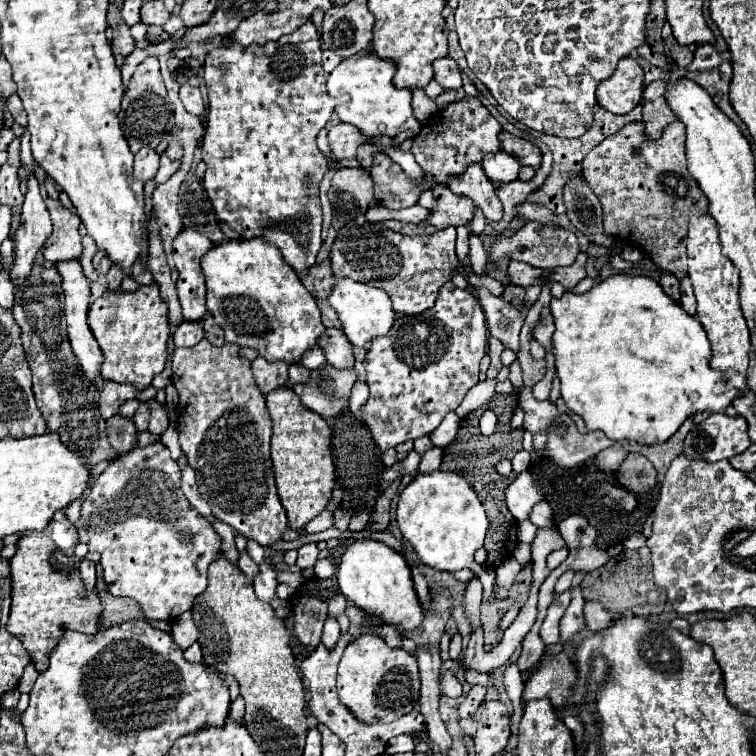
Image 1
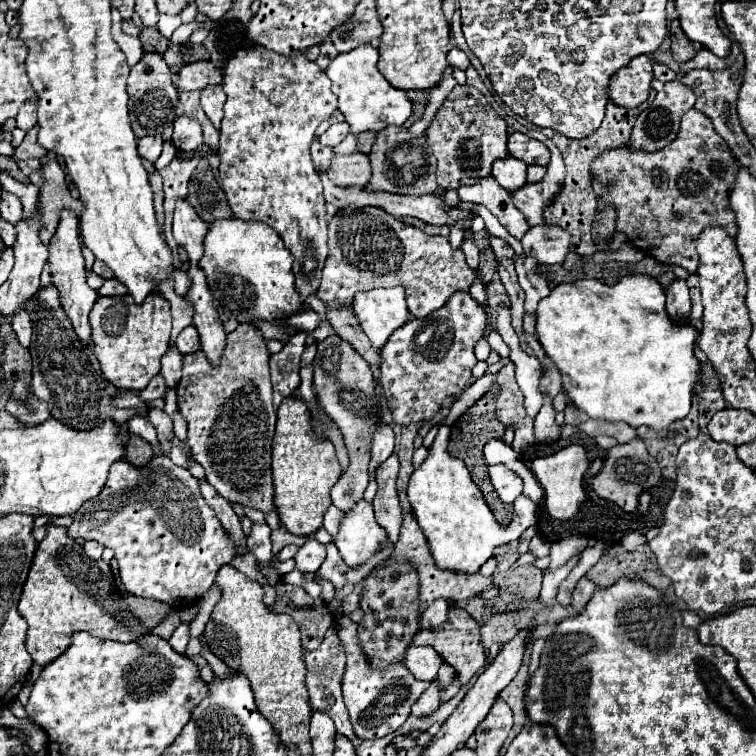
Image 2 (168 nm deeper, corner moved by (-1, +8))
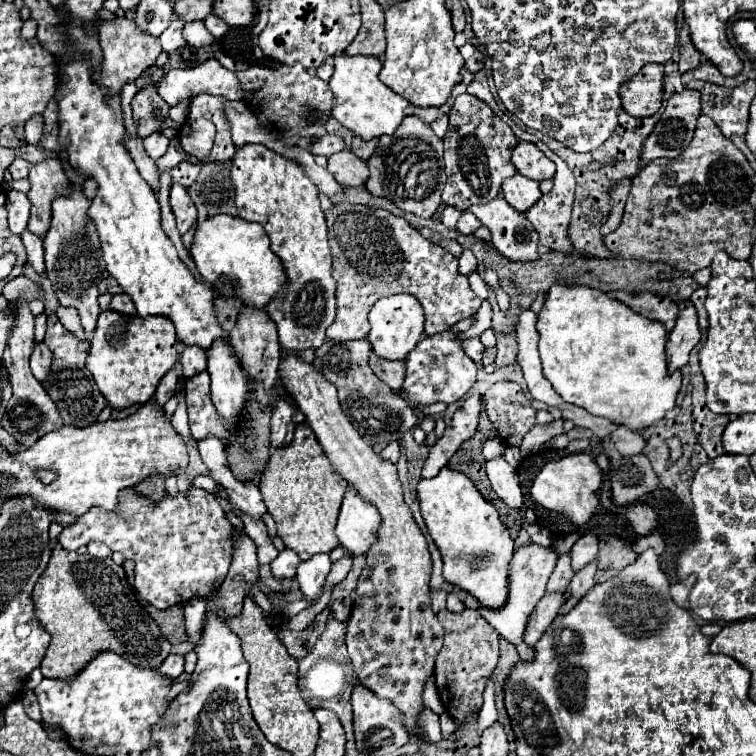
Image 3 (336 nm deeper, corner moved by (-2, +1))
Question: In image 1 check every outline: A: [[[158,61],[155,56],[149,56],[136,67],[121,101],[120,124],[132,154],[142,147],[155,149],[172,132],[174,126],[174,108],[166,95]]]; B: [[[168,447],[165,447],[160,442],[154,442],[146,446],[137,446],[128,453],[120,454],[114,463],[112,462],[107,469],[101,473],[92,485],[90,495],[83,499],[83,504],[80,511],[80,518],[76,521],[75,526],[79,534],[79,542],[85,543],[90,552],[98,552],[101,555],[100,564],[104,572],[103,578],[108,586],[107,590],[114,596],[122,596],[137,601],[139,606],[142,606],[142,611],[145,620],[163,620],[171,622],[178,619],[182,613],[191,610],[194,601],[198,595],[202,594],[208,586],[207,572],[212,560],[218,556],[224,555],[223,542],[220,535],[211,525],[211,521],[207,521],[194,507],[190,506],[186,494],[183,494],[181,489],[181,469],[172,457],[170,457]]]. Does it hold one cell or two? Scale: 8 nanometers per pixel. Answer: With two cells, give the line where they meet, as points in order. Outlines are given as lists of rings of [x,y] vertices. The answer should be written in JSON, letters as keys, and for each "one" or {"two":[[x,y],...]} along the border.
{"A":"one","B":"one"}

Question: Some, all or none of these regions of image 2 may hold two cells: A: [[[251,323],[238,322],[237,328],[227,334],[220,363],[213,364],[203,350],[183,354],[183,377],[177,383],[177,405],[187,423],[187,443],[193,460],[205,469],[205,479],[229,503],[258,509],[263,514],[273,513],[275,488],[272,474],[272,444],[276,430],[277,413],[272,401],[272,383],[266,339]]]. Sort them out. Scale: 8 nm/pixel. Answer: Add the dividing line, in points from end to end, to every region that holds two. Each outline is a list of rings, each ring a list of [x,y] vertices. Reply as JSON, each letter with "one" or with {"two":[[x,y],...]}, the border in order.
{"A":"one"}

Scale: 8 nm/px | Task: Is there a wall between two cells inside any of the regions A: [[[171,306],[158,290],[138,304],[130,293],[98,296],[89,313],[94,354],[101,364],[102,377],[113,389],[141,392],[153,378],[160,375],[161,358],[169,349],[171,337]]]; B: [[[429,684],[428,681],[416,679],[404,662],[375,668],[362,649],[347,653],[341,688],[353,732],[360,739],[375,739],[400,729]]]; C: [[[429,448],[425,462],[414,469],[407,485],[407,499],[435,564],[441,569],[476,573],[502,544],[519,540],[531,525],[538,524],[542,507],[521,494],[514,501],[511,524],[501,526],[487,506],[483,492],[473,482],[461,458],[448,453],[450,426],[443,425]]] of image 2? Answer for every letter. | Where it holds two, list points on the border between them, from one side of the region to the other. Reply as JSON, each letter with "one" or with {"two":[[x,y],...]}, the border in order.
{"A":"one","B":"one","C":"one"}

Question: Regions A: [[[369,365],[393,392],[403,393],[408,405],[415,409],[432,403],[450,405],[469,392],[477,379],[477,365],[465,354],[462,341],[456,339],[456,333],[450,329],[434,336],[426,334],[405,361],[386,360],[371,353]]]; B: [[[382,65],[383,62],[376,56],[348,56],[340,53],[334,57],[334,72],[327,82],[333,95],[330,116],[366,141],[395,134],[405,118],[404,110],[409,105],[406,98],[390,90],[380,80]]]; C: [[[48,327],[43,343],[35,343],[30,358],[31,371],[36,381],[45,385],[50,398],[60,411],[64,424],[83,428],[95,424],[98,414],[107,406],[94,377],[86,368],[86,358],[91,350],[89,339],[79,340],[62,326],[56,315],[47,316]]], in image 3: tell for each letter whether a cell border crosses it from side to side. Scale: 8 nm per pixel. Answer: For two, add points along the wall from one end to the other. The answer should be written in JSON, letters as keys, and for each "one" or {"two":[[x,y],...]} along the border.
{"A":{"two":[[405,361],[404,377],[403,392]]},"B":"one","C":{"two":[[42,343],[53,355],[52,368],[45,384]]}}

